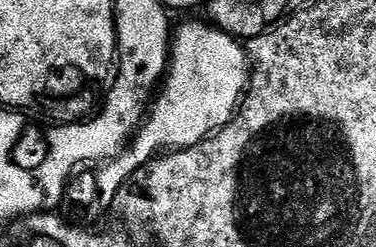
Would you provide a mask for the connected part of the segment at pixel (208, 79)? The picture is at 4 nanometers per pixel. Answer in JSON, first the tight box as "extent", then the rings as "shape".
{"extent":[71,21,249,224],"shape":[[[206,21],[203,22],[187,22],[180,30],[178,27],[174,31],[173,41],[169,46],[169,69],[145,121],[122,154],[110,159],[102,168],[96,169],[99,171],[96,172],[95,179],[87,186],[87,198],[77,199],[75,207],[71,210],[72,216],[76,218],[72,219],[76,223],[91,224],[87,222],[101,221],[103,213],[115,206],[115,197],[120,188],[160,151],[183,150],[187,146],[196,146],[204,138],[210,138],[212,134],[228,126],[235,117],[249,85],[247,51],[231,35]]]}

